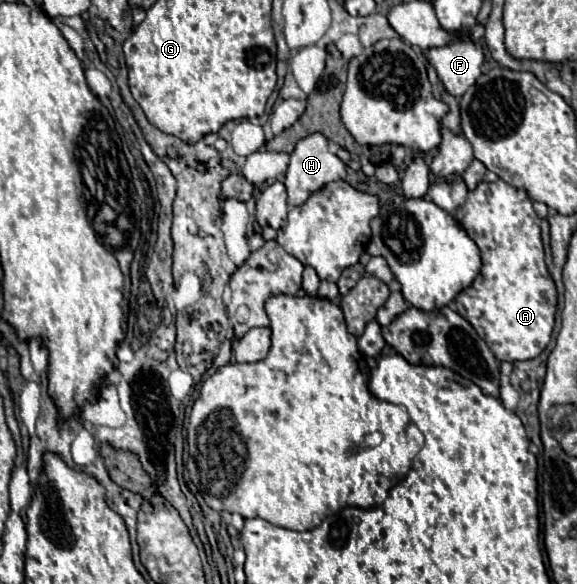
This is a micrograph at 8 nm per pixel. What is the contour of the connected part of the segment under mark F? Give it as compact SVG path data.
M457 36L447 46L429 48L429 60L435 66L447 92L461 98L461 94L465 94L465 90L481 76L485 52L479 42L463 40L463 36Z

